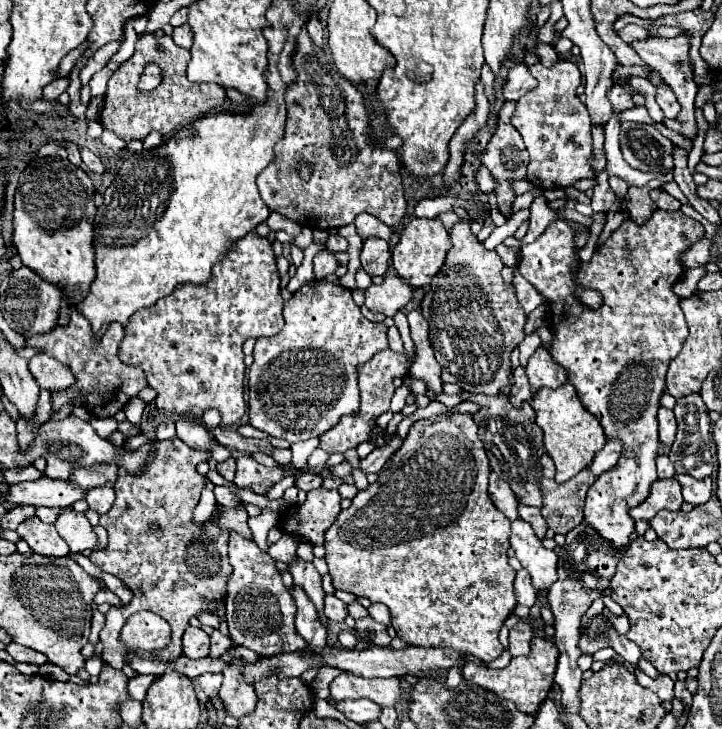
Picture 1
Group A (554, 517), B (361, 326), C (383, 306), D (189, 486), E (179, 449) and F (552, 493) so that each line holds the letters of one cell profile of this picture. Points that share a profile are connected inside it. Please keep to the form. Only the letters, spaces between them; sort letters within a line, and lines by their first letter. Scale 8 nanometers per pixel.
A F
B
C
D E

